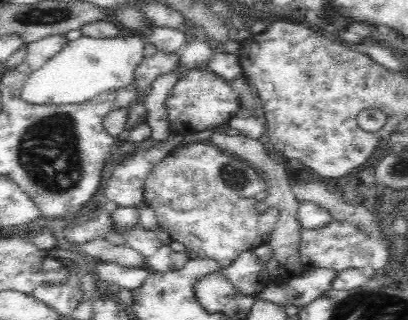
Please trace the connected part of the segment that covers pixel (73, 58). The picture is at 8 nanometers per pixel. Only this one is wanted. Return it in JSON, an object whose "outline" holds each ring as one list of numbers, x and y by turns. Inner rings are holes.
{"outline":[[129,33,120,38,82,35,76,40,69,40,56,56,30,74,22,86,22,100,32,104,80,104,107,90,127,87,132,82,136,66,145,58,142,53,145,43,140,35]]}

